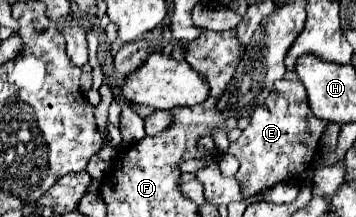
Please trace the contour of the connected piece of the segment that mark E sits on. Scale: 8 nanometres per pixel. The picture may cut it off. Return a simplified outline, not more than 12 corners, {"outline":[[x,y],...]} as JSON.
{"outline":[[276,81],[228,147],[244,199],[314,167],[328,121]]}

